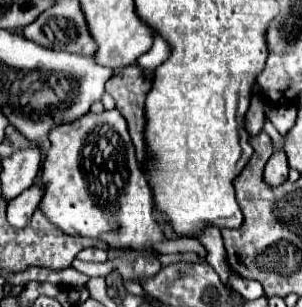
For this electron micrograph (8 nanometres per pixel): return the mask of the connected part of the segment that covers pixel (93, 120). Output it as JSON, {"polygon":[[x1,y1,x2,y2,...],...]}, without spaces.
{"polygon":[[117,109,103,111,99,115,87,113,85,117,79,117,79,121,57,125,55,129,51,129,49,141,51,141,51,147,43,161,43,175,41,175,45,197,39,207,51,223,55,223,59,229,63,229,69,235,99,237,109,247,115,247,115,249,155,247,159,253,169,255,169,257,187,253,187,251,197,253,197,245,189,245,189,239,167,241,163,237,163,231,155,223,153,213,151,213,153,211,151,185,139,161,135,159,135,145,129,135,127,121]]}

